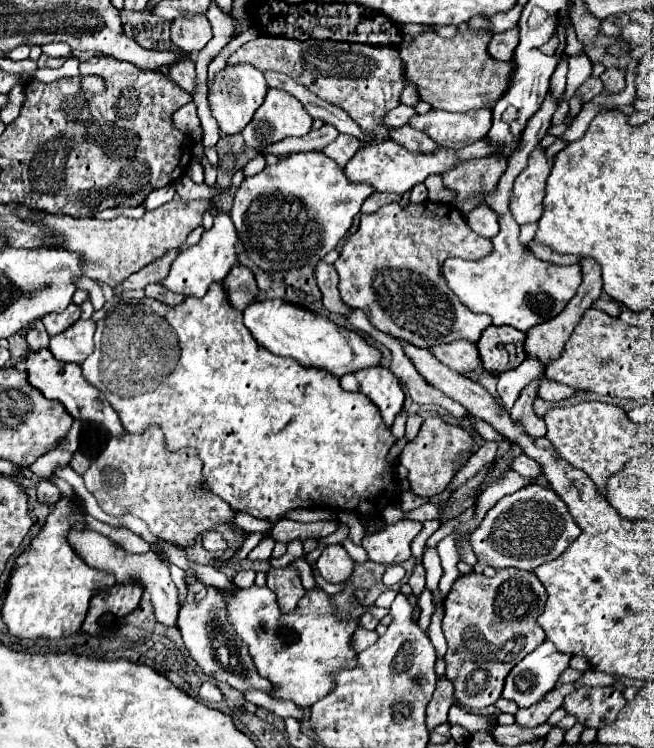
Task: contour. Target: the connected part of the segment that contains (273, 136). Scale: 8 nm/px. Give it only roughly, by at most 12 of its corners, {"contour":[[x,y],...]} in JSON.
{"contour":[[281,88],[245,126],[247,146],[261,150],[313,124],[305,106]]}

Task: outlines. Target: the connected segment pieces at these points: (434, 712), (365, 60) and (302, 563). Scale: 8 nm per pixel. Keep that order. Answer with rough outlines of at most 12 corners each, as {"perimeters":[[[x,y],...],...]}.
{"perimeters":[[[449,678],[437,680],[427,708],[427,728],[447,722],[455,704]],[[259,36],[229,64],[293,76],[373,140],[401,104],[395,46]],[[304,557],[289,566],[297,571],[305,589],[316,588],[311,567]]]}

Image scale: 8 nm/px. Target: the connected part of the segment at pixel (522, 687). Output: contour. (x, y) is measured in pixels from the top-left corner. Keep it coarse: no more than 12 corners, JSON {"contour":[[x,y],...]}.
{"contour":[[545,640],[513,666],[501,696],[531,706],[557,686],[569,654]]}

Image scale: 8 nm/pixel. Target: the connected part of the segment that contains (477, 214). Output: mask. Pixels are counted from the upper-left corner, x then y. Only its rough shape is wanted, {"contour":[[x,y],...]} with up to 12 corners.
{"contour":[[489,206],[467,214],[471,230],[485,238],[499,232],[499,216]]}

